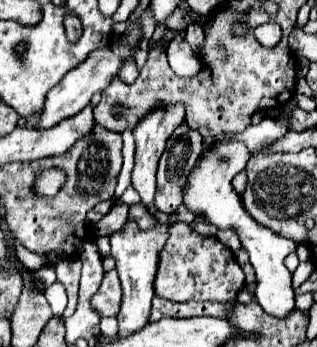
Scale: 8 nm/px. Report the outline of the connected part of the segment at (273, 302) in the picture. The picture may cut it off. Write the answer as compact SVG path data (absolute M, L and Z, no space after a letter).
M221 138L215 144L209 144L195 168L189 172L187 176L187 184L183 186L183 206L193 212L195 218L203 216L205 222L213 224L217 230L235 230L243 248L249 252L251 264L255 268L257 274L257 290L255 290L255 300L261 304L261 308L277 318L287 316L293 308L293 288L291 288L291 272L285 268L283 260L287 254L291 254L295 250L295 242L283 236L277 236L275 232L269 232L269 228L265 228L263 224L259 224L257 220L251 218L251 214L243 208L241 196L235 192L233 188L233 178L245 170L247 162L251 160L251 150L239 142L239 140L231 140L231 138Z

